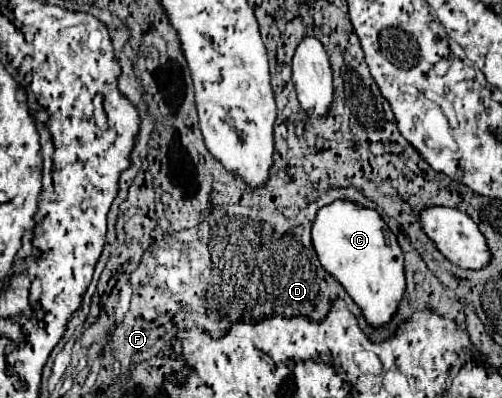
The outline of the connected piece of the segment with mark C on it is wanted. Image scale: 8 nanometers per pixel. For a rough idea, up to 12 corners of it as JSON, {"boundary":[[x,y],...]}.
{"boundary":[[333,200],[311,226],[321,266],[371,326],[405,292],[375,208]]}

